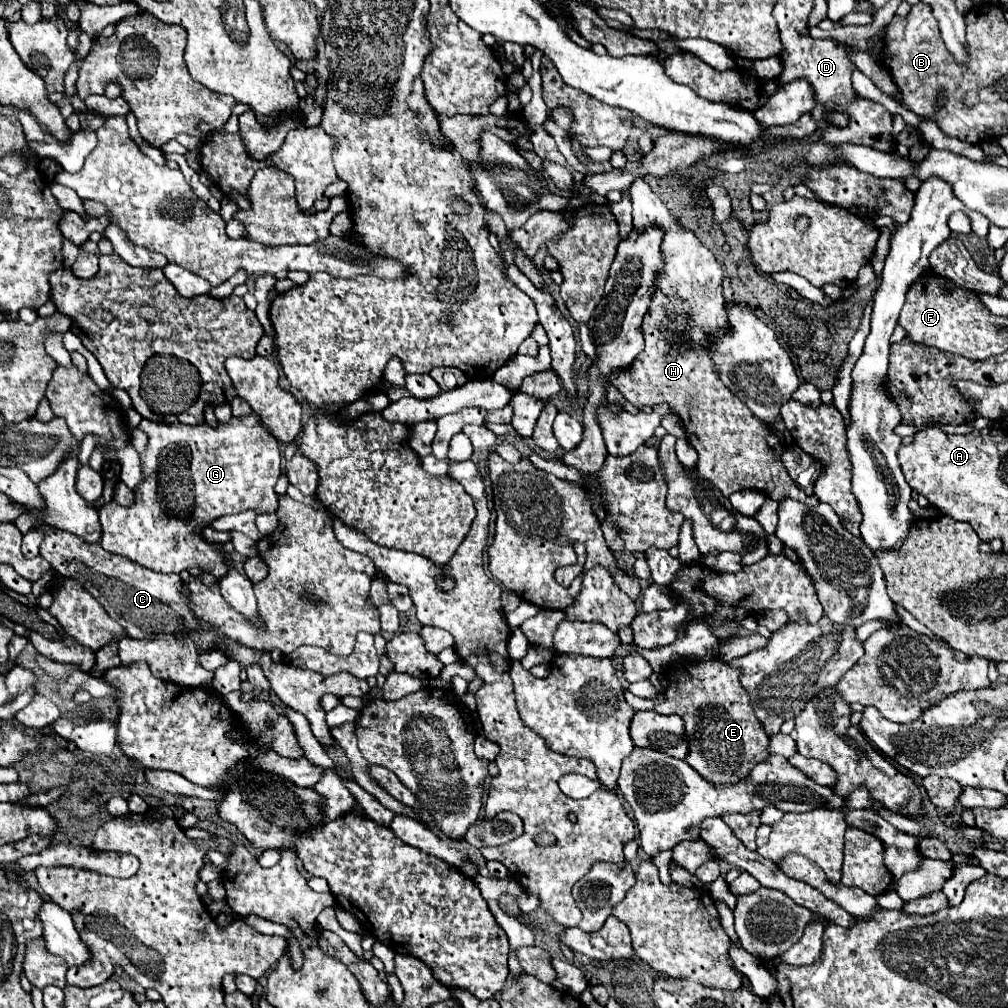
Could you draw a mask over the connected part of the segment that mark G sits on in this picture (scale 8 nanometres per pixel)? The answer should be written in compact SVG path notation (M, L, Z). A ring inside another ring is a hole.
M256 413L246 417L232 417L228 425L218 423L216 429L202 425L166 425L156 421L142 419L138 425L140 431L148 435L148 447L142 455L142 473L144 481L138 485L136 503L132 507L120 507L116 503L106 503L98 509L102 523L102 541L100 545L114 555L122 555L146 569L158 573L182 573L192 567L200 567L216 577L224 577L228 567L212 543L206 543L200 537L200 529L212 519L226 513L240 513L254 509L256 513L274 513L278 507L278 495L274 491L276 479L280 475L280 449L274 435L262 425L262 419Z

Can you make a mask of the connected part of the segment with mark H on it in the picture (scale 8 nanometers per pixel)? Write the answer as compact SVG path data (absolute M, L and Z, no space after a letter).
M636 179L628 191L632 195L636 233L644 233L650 225L658 225L664 231L660 245L664 269L656 277L654 297L642 323L646 347L634 359L630 371L612 377L614 387L640 409L668 403L684 423L688 441L698 453L700 475L718 487L724 497L742 489L758 489L772 501L790 497L804 505L818 505L818 497L802 493L786 473L782 465L786 447L780 437L770 425L758 421L758 417L754 417L720 381L720 373L712 359L712 343L714 337L722 337L728 325L722 297L722 265L690 229L676 221L644 179Z

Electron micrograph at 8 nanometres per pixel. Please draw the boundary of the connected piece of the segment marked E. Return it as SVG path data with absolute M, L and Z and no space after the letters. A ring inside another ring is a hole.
M678 659L666 667L664 677L670 681L666 701L654 711L662 715L680 715L686 723L686 737L690 753L684 759L704 779L712 783L736 783L744 779L756 763L768 759L768 735L750 707L748 693L740 685L738 669L724 665L724 661L690 663Z

